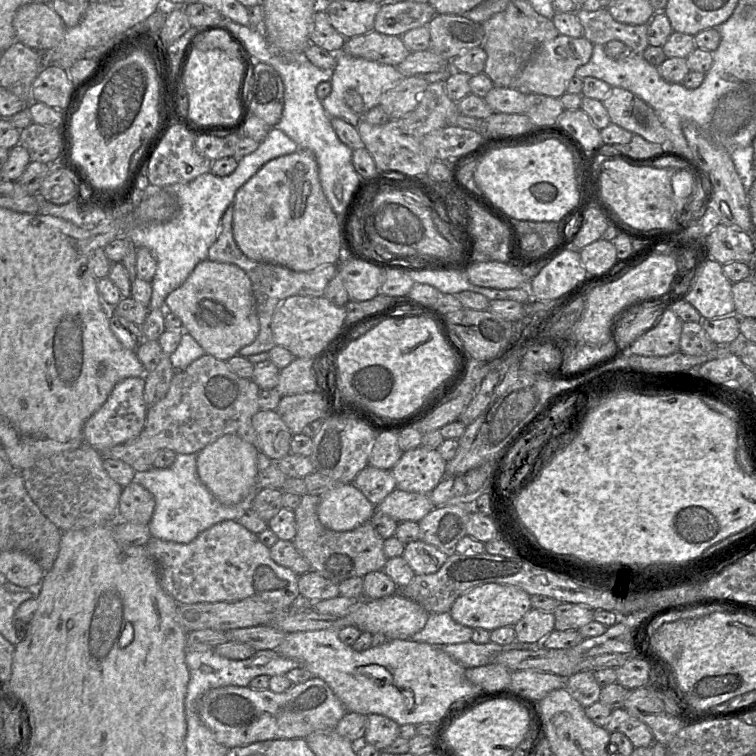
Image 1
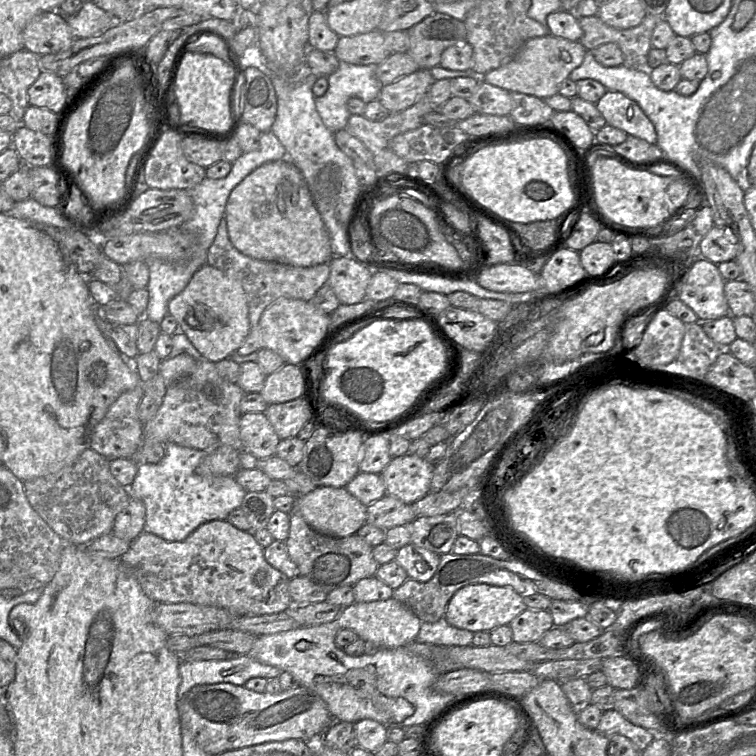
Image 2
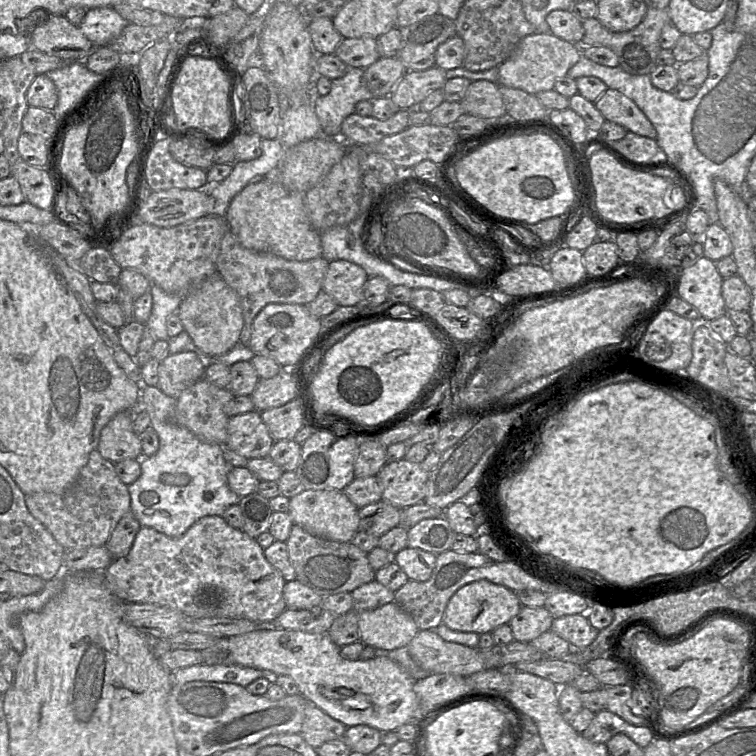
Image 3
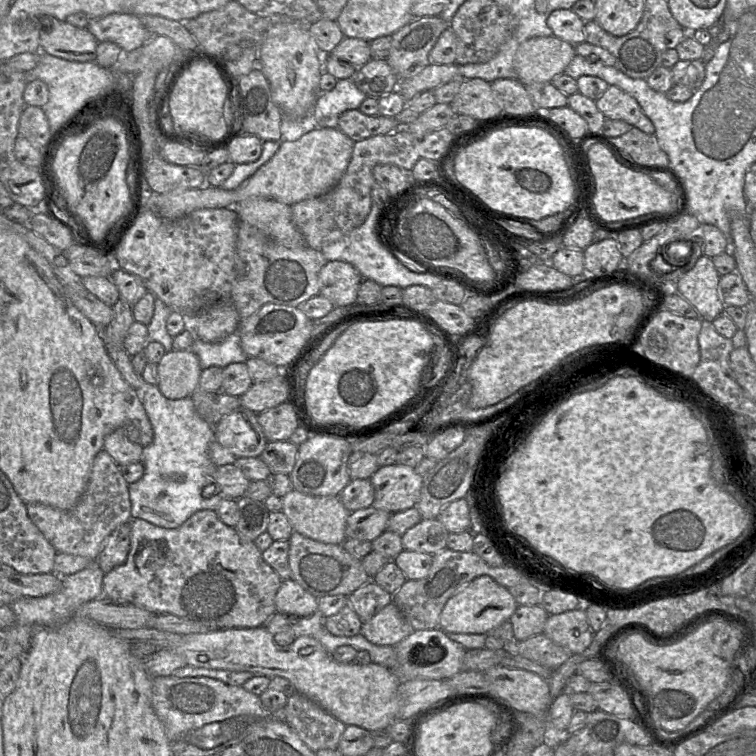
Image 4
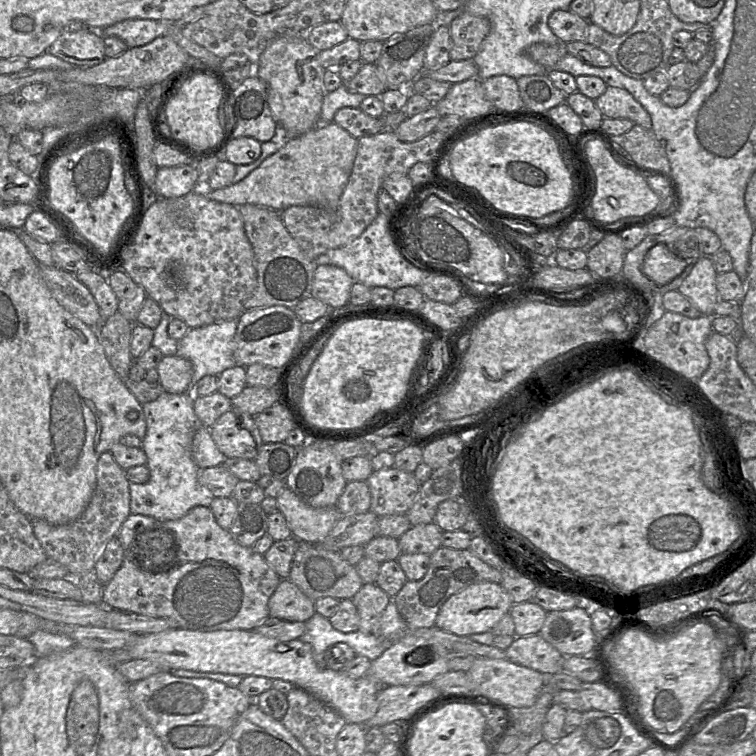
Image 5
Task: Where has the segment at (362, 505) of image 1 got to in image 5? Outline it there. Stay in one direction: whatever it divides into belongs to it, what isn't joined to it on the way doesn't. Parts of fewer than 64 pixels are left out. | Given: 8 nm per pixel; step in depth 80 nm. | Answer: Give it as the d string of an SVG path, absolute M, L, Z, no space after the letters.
M285 487L276 497L278 511L283 514L298 541L322 544L341 514L336 506L332 508L313 508L304 503L291 489Z

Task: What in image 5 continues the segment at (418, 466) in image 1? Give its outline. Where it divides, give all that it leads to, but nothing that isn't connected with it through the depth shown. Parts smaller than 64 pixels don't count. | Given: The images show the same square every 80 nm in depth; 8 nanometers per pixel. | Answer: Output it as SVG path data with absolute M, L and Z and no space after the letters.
M395 467L373 471L367 479L371 493L370 510L378 517L405 514L413 505L420 485L413 472L407 472Z

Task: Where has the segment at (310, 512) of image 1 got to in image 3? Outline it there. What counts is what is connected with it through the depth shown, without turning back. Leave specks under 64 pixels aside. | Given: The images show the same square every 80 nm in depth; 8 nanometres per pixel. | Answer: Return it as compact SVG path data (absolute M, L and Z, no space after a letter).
M296 524L292 525L289 537L285 542L296 579L322 597L341 592L351 593L359 586L375 579L376 572L369 564L368 553L351 542L317 537Z

